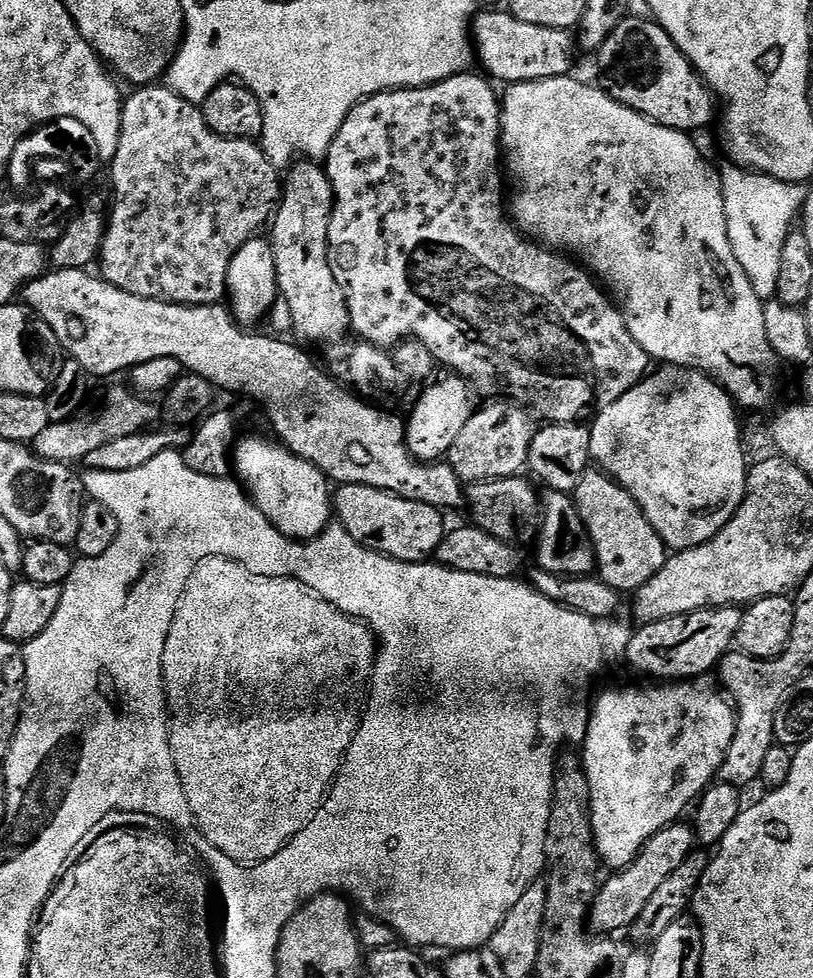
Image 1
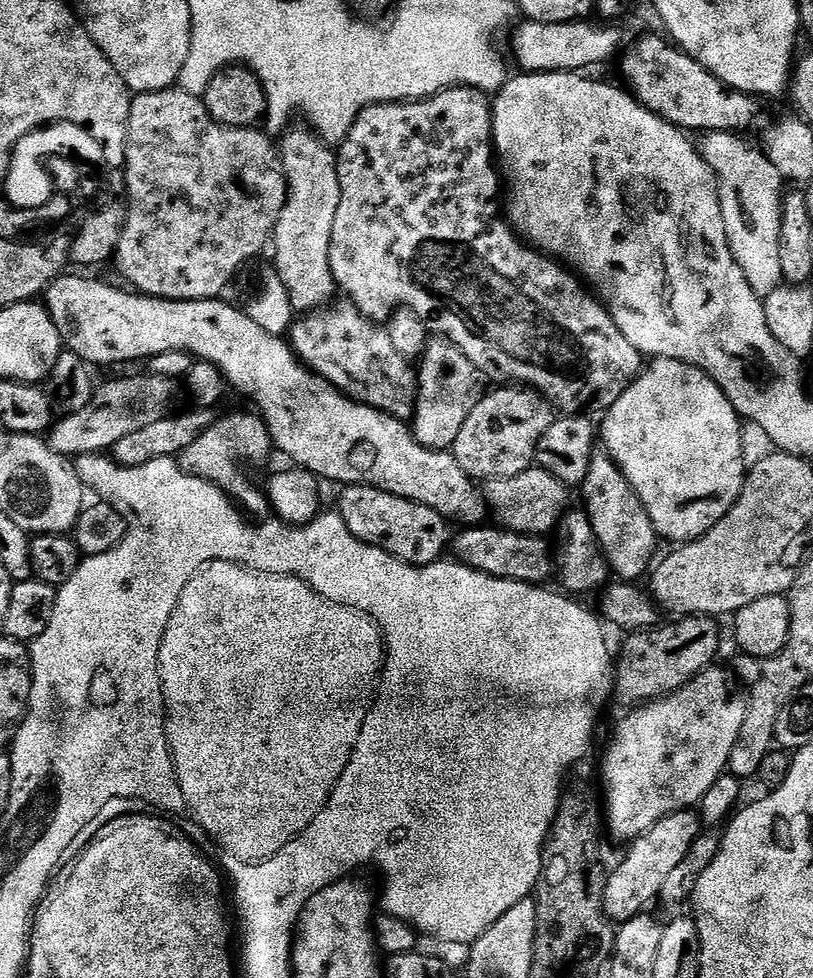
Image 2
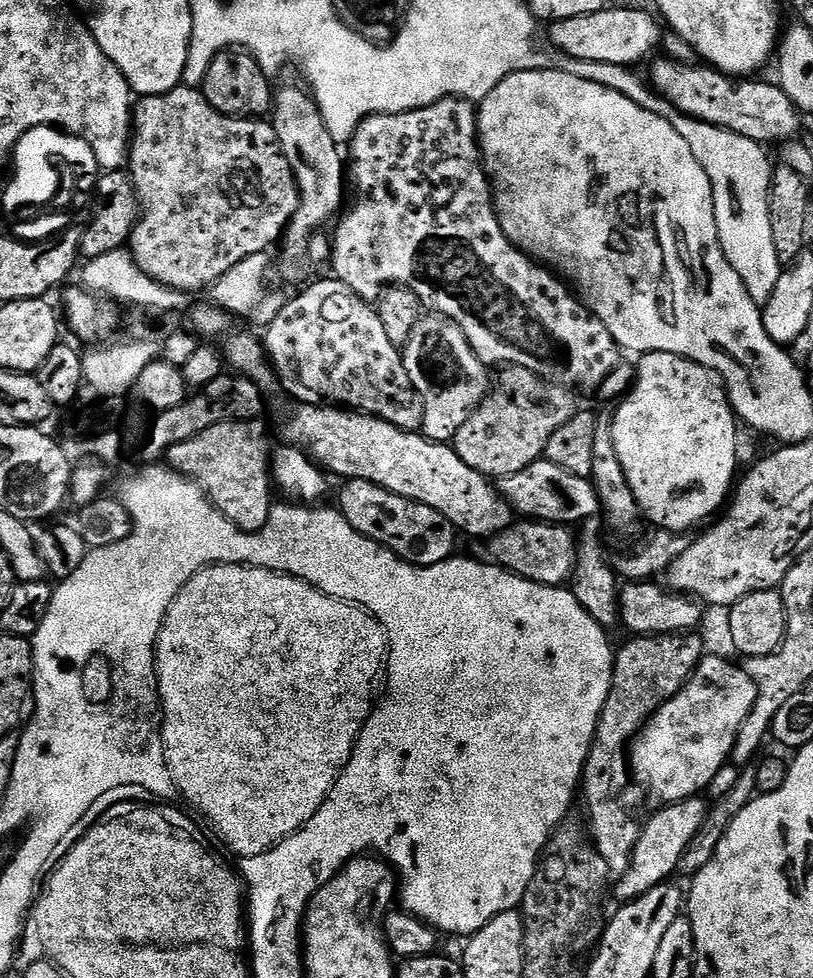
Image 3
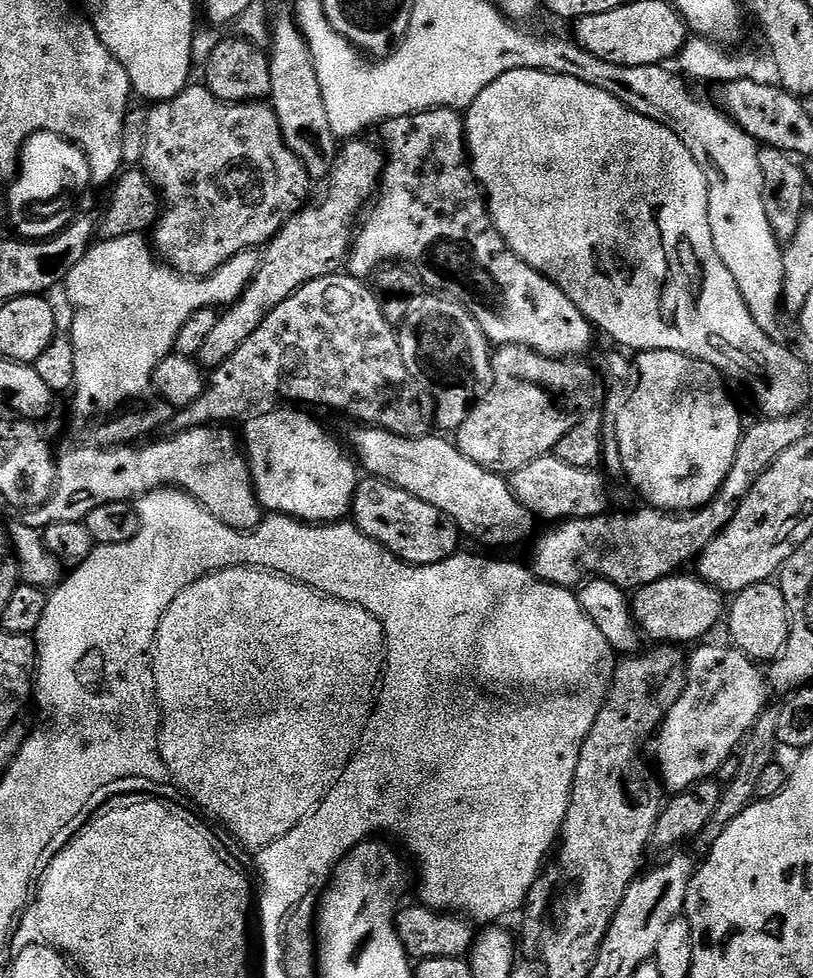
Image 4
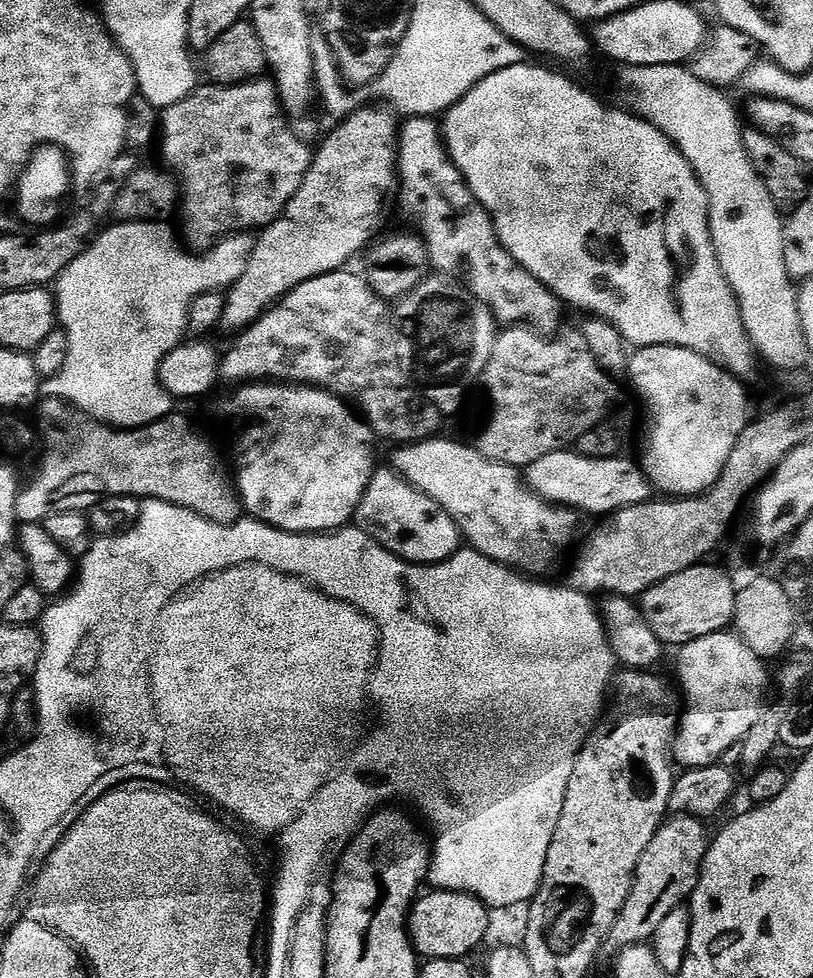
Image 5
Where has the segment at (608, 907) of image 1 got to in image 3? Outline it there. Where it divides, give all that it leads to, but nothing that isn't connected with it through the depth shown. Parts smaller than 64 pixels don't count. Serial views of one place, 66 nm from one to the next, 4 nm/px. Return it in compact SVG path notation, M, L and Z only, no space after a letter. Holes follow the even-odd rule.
M691 796L682 802L665 804L655 809L656 813L649 818L640 829L640 837L632 851L630 866L624 872L619 873L616 884L617 901L627 902L637 900L642 894L646 894L659 884L671 881L672 875L677 875L682 854L686 854L686 846L690 846L694 834L706 822L710 804L707 799L700 796Z

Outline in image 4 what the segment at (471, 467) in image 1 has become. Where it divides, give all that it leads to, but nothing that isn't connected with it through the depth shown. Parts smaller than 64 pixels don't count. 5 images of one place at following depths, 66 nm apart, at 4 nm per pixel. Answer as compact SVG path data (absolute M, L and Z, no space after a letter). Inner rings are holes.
M517 344L497 347L490 356L490 383L483 395L473 403L466 422L462 422L454 434L456 449L466 454L470 462L478 462L478 466L497 474L517 472L522 470L522 466L530 466L534 458L555 453L558 442L562 442L562 438L566 438L566 434L570 434L582 418L593 415L605 397L601 377L596 377L590 365L580 363L584 362L576 358L553 360L551 356L540 356L529 348L519 348Z

